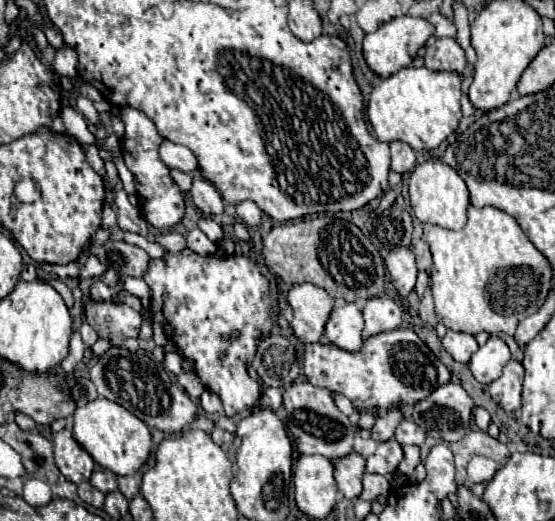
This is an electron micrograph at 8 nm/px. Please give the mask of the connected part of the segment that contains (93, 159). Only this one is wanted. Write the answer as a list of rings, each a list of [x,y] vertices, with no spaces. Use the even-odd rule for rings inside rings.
[[[83,145],[83,151],[85,151],[85,155],[87,155],[89,165],[103,177],[103,175],[105,175],[105,165],[103,165],[103,161],[101,161],[101,157],[99,157],[97,147],[95,147],[95,145]]]

